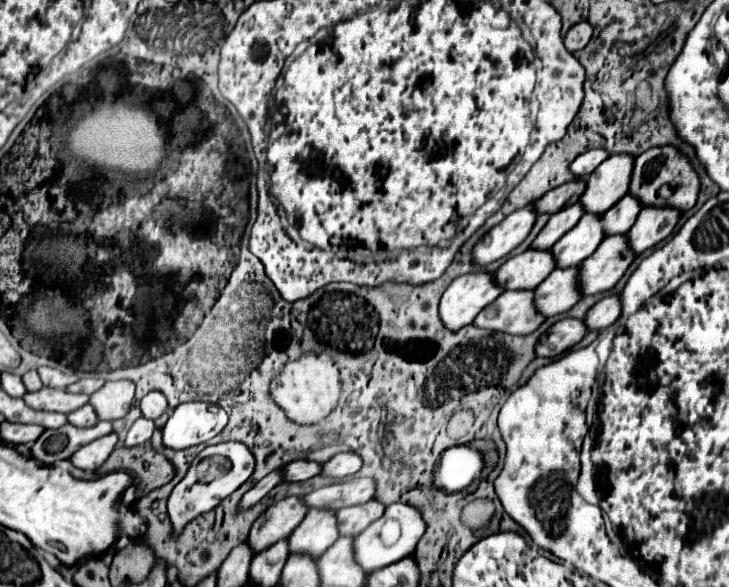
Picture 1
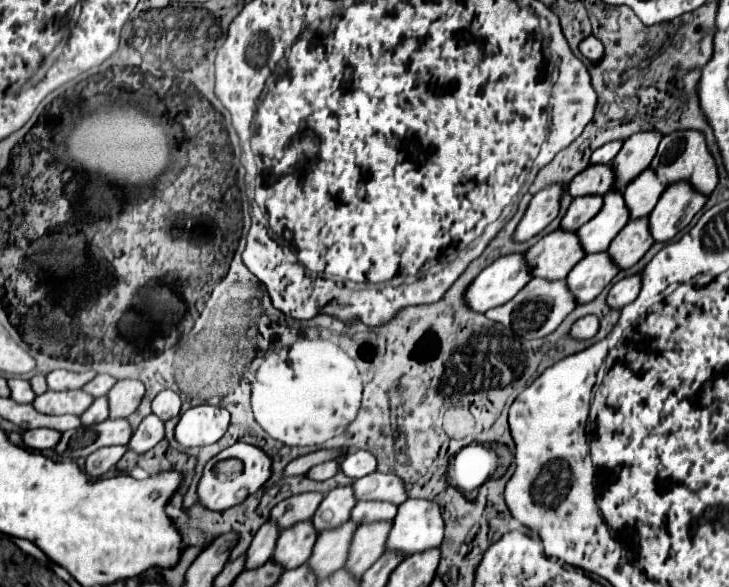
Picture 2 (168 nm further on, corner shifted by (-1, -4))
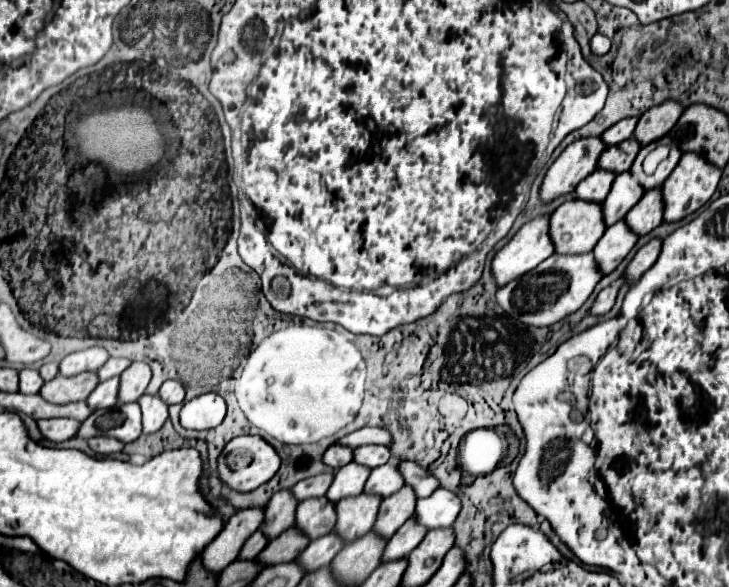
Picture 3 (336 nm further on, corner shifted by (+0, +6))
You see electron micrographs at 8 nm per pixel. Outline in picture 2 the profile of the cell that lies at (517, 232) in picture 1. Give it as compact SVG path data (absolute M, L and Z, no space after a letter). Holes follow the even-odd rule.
M553 184L533 196L525 210L525 216L521 218L513 232L513 240L517 244L527 242L535 234L539 234L559 214L559 196L561 196L559 184Z

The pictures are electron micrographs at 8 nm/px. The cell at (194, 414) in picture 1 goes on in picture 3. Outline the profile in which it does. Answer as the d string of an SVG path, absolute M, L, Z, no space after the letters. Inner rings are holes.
M216 392L202 394L186 402L180 410L180 424L190 430L210 430L216 428L226 416L224 398Z

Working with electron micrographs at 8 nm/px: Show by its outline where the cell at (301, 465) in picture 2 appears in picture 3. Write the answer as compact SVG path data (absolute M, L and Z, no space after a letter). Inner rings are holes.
M360 428L348 436L344 436L342 440L338 440L340 444L348 444L352 448L358 448L358 446L364 446L364 444L382 444L382 446L390 446L394 440L392 440L392 434L384 428Z

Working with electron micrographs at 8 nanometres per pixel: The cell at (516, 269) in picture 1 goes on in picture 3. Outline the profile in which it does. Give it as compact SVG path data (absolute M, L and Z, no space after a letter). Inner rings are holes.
M572 198L550 218L550 236L558 254L590 252L606 230L602 202Z

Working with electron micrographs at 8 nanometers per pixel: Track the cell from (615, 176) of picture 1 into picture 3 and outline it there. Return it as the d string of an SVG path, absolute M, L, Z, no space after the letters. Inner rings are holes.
M666 100L662 104L654 106L652 110L646 110L634 130L634 138L642 146L646 146L654 140L660 140L674 128L674 124L682 116L682 112L684 112L684 106L676 100Z

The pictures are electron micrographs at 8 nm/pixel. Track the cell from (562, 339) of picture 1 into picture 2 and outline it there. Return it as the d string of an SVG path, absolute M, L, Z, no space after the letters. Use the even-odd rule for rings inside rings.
M585 316L585 318L579 318L571 330L569 330L569 338L573 340L589 340L597 334L599 330L599 320L597 316Z

